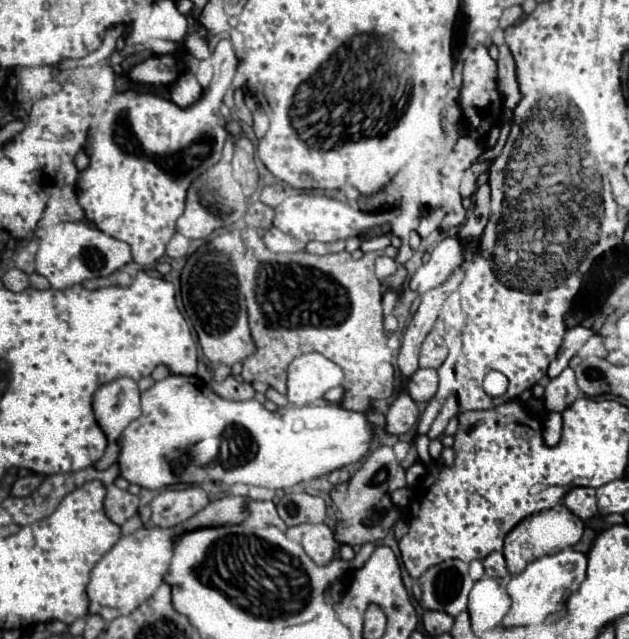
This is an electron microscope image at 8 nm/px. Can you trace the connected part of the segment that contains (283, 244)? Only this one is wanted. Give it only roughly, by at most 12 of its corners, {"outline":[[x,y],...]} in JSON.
{"outline":[[267,229],[263,241],[273,253],[305,251],[305,243]]}

